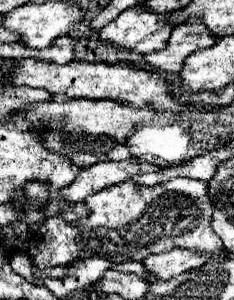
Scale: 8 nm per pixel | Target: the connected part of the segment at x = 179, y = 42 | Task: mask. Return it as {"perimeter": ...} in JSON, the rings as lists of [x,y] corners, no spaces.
{"perimeter":[[[200,21],[184,23],[172,31],[164,49],[160,49],[156,53],[148,53],[144,59],[154,71],[176,73],[176,71],[180,71],[180,63],[184,63],[184,59],[192,51],[210,47],[216,41],[218,39],[212,39],[212,35],[208,35],[208,31],[204,31],[204,25]]]}

